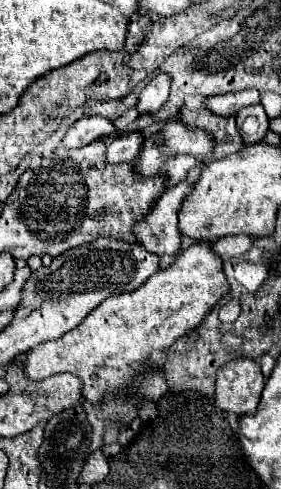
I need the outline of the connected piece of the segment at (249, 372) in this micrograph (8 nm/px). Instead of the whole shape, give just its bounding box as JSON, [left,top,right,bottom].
[216,357,262,415]

